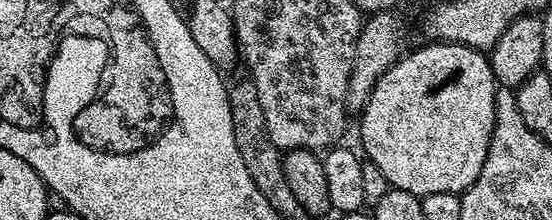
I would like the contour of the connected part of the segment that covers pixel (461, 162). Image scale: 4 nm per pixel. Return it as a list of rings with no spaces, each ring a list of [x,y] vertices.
[[[427,42],[424,48],[410,52],[400,56],[392,68],[385,70],[385,74],[381,74],[381,78],[369,94],[367,105],[364,106],[358,117],[358,120],[360,119],[359,140],[363,143],[362,155],[370,163],[375,164],[377,170],[381,170],[381,174],[385,174],[388,185],[392,188],[400,188],[420,198],[442,192],[462,194],[469,186],[473,186],[473,182],[477,182],[477,174],[481,174],[481,166],[485,166],[485,158],[489,154],[489,142],[495,125],[495,94],[497,91],[490,59],[478,48],[470,48],[467,44],[448,44],[446,42]]]

